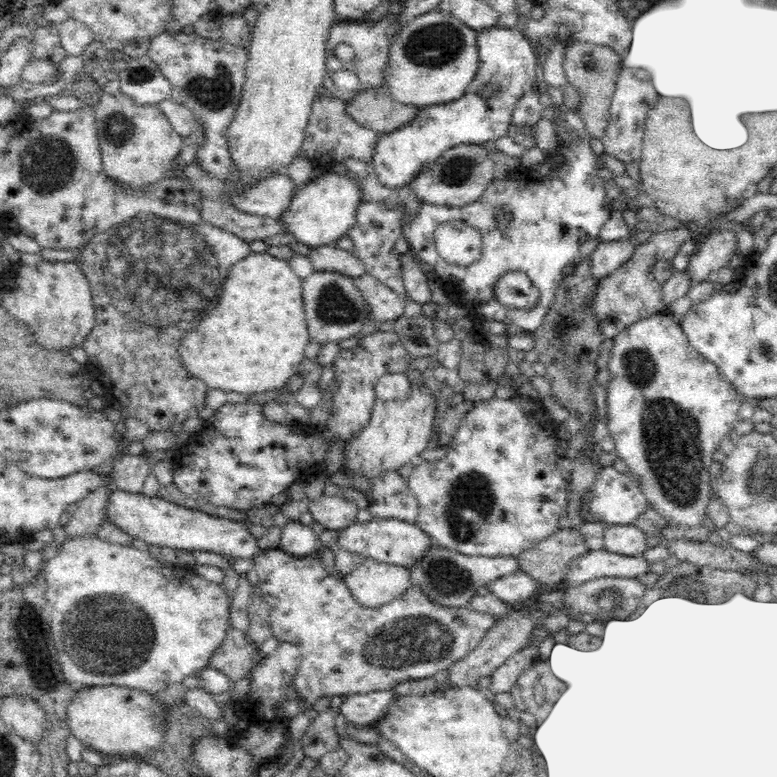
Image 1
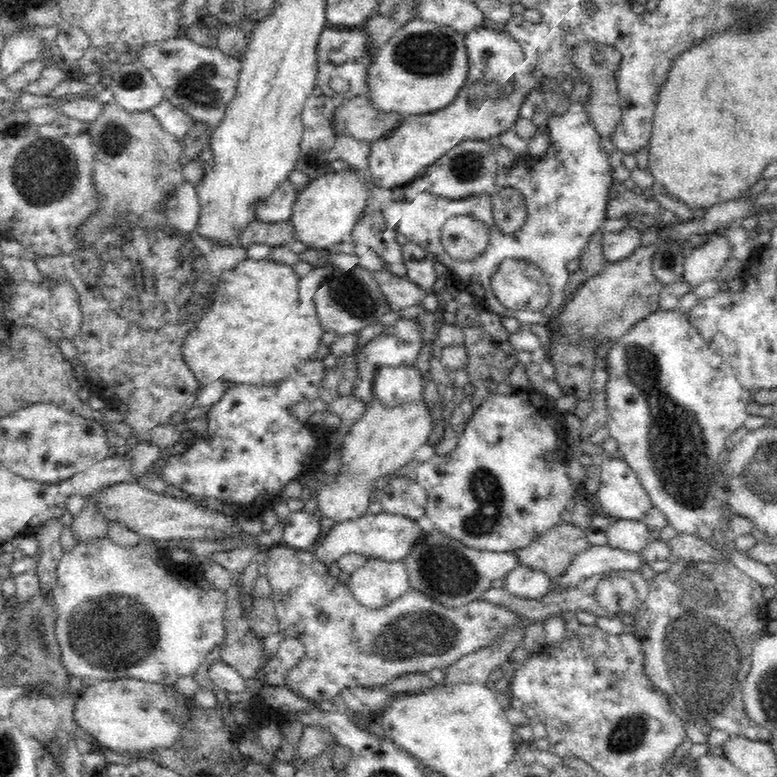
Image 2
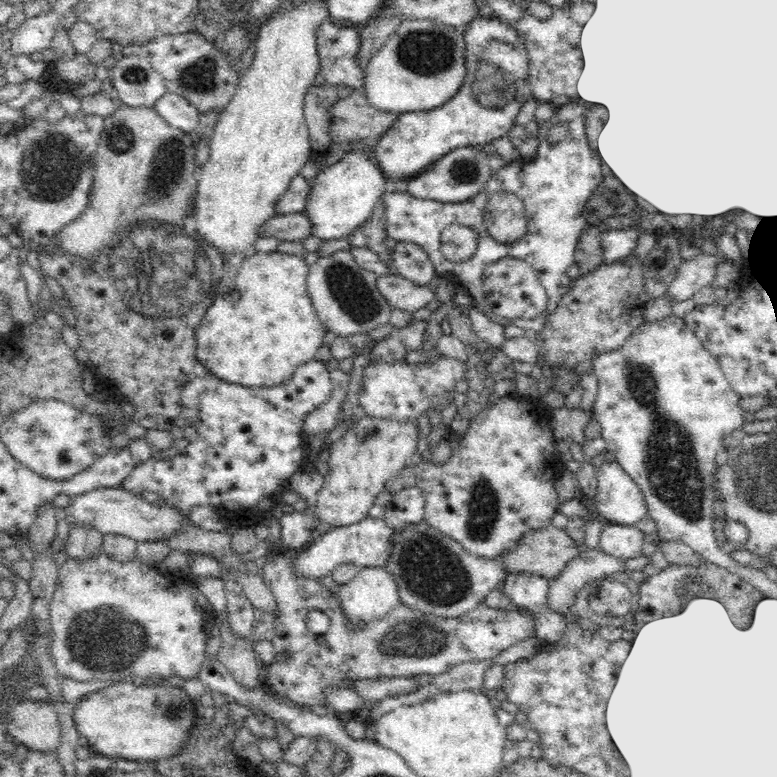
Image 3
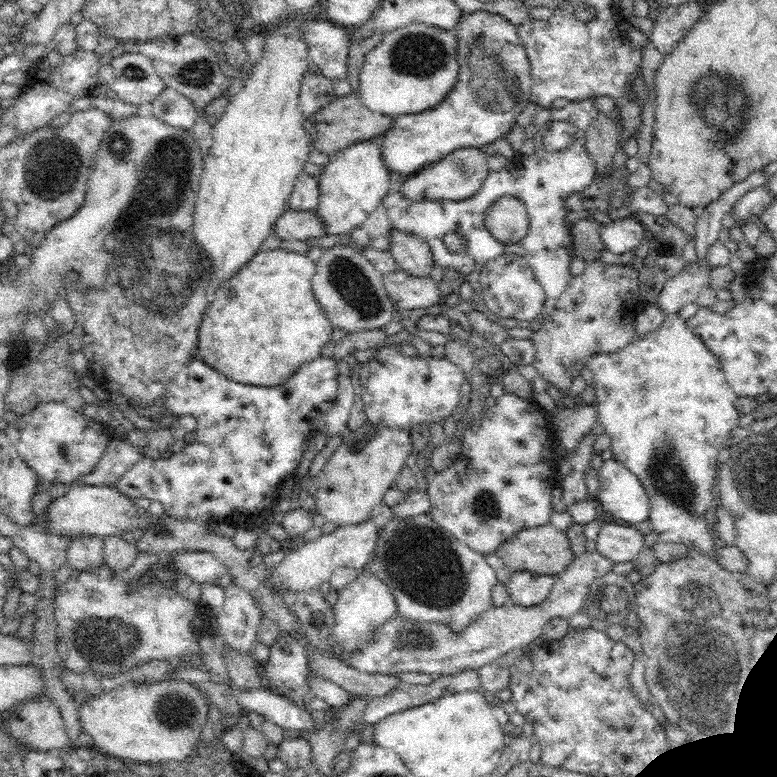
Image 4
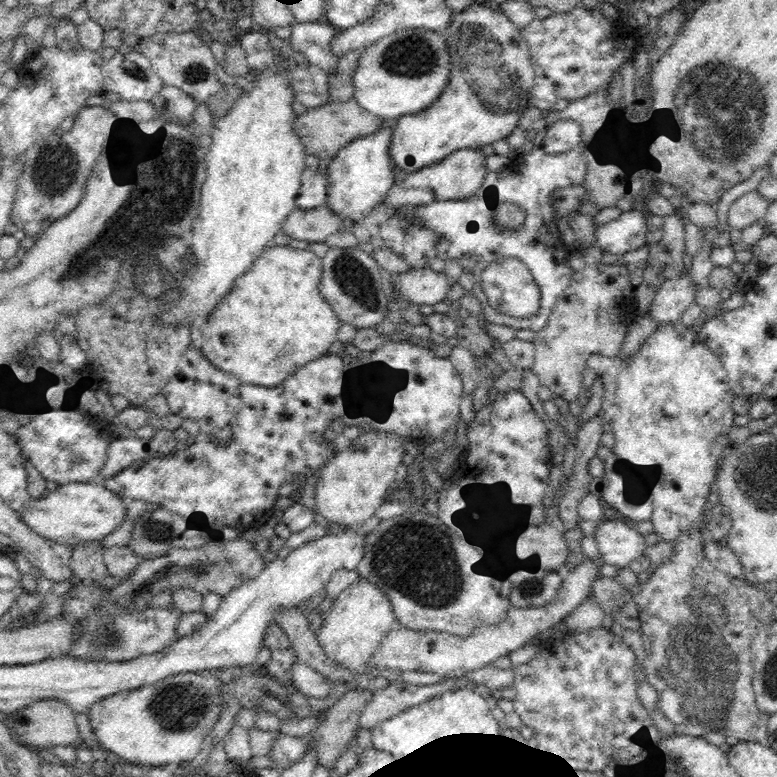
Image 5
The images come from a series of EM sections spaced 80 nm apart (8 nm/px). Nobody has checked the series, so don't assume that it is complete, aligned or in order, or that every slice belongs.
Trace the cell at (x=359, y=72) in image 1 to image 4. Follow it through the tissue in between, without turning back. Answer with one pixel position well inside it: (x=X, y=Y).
(x=328, y=44)

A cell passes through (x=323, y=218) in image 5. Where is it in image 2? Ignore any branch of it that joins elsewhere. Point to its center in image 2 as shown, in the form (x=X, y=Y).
(x=272, y=234)

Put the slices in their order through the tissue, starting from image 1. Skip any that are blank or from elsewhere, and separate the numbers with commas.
1, 2, 3, 4, 5

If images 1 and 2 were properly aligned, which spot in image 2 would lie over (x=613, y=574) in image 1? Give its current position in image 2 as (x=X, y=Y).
(x=619, y=569)

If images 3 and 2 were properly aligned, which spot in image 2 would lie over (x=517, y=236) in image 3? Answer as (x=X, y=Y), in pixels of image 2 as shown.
(x=523, y=231)

